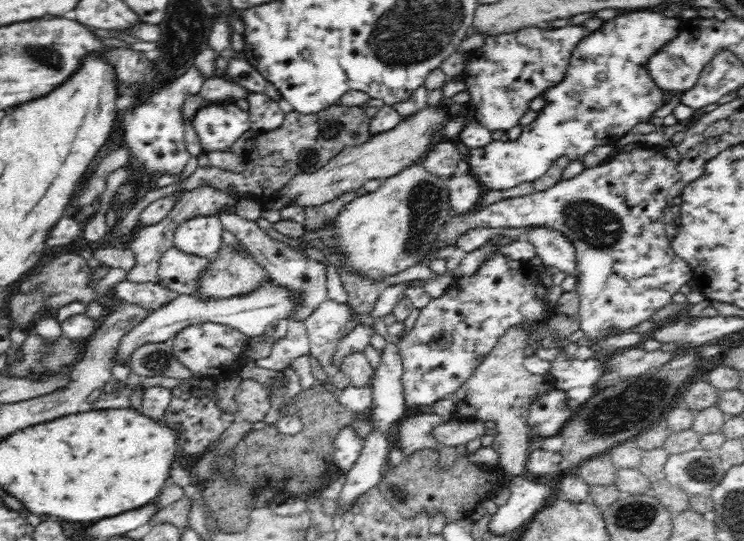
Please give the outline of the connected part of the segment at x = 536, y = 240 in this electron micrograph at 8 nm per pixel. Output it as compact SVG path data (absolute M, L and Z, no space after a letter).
M528 228L523 237L535 246L537 255L546 267L558 268L568 276L577 277L577 254L571 242L555 230L549 228Z

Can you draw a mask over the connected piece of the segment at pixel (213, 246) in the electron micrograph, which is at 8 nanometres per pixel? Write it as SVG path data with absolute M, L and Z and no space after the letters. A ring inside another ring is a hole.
M217 215L195 216L176 229L174 247L199 257L212 257L220 248L225 230Z

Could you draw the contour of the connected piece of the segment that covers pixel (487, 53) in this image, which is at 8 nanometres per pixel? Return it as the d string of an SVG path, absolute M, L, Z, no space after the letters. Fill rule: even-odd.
M581 23L554 30L544 30L544 25L530 26L517 32L486 37L484 46L469 52L469 63L462 73L470 93L468 107L473 110L474 118L491 131L508 131L516 126L522 114L529 110L530 101L564 78L573 51L590 34Z

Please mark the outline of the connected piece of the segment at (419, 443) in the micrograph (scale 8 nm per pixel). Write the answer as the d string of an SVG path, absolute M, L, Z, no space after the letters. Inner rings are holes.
M436 414L405 417L396 426L396 434L393 439L407 455L424 448L439 450L441 446L431 435L431 428L442 422L442 418Z

